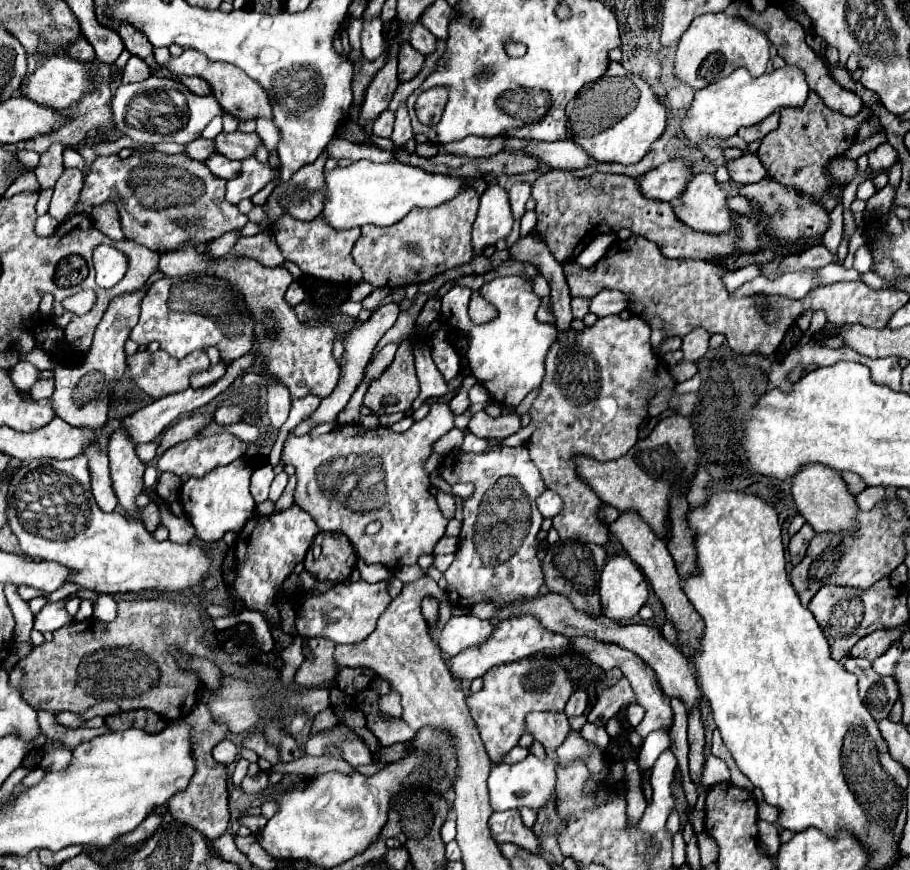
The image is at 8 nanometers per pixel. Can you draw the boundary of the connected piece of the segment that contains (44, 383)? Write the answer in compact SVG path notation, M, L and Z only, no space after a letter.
M44 378L38 380L32 388L30 388L30 396L34 400L42 400L42 398L50 398L54 392L54 378Z

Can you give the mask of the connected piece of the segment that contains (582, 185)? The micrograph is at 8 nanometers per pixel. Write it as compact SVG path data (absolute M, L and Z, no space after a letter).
M548 170L536 178L532 184L532 198L536 200L536 230L546 242L548 250L558 262L572 262L576 256L590 244L598 234L612 234L622 228L632 234L646 236L656 242L666 258L692 258L692 260L712 260L716 256L724 258L730 254L754 254L760 246L758 234L766 230L758 218L748 214L730 212L732 222L738 226L738 232L726 234L704 234L692 230L690 226L676 220L670 202L648 200L640 194L638 182L628 176L618 174L590 174L578 178L568 170Z

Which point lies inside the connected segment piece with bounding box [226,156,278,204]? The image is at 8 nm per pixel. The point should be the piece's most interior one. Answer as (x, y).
(254, 175)

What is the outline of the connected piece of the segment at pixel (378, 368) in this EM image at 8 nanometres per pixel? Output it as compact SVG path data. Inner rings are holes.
M390 342L390 344L386 344L386 346L370 360L370 364L368 364L368 368L366 368L366 380L368 380L368 384L374 382L374 380L378 380L380 374L390 366L390 362L394 360L394 354L396 354L397 349L398 344Z

